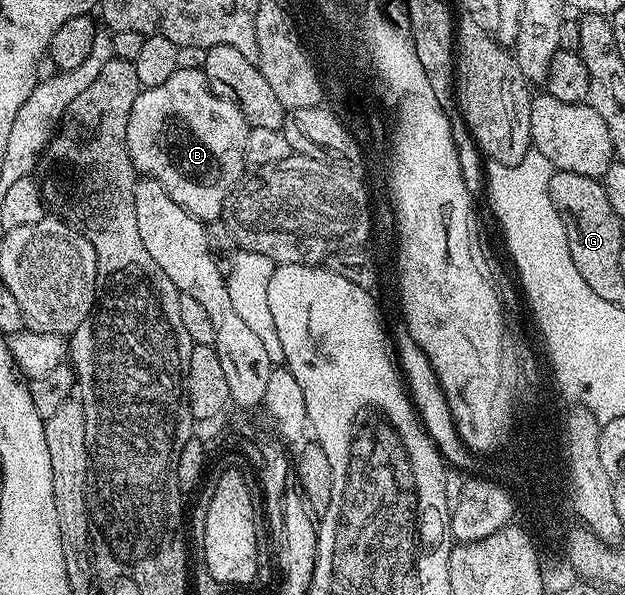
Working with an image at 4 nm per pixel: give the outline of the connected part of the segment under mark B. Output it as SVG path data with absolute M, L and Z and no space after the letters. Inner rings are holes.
M181 66L171 78L167 78L167 82L146 88L135 98L127 122L127 146L130 161L142 177L159 182L169 197L179 202L179 206L196 220L217 222L221 220L229 192L246 175L245 151L249 132L249 123L243 118L239 106L216 96L200 67Z

